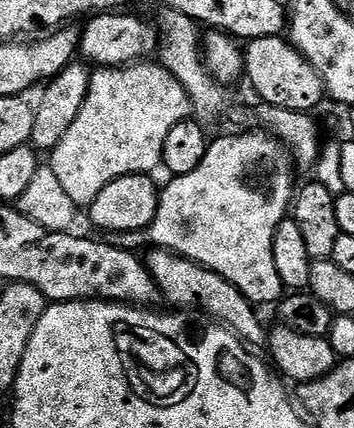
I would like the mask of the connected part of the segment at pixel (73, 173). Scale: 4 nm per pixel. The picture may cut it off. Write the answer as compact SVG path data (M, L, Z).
M158 62L96 67L91 74L85 106L81 106L81 114L77 114L77 119L73 121L73 126L69 126L65 138L61 138L61 142L57 142L57 146L51 149L49 166L75 205L89 206L93 198L97 198L97 194L109 186L109 182L117 182L117 178L126 176L154 173L154 168L158 169L163 163L165 138L169 138L169 130L173 130L177 122L188 119L192 112L191 99L185 86L181 86L181 82L177 82L173 74L169 74L169 70Z

